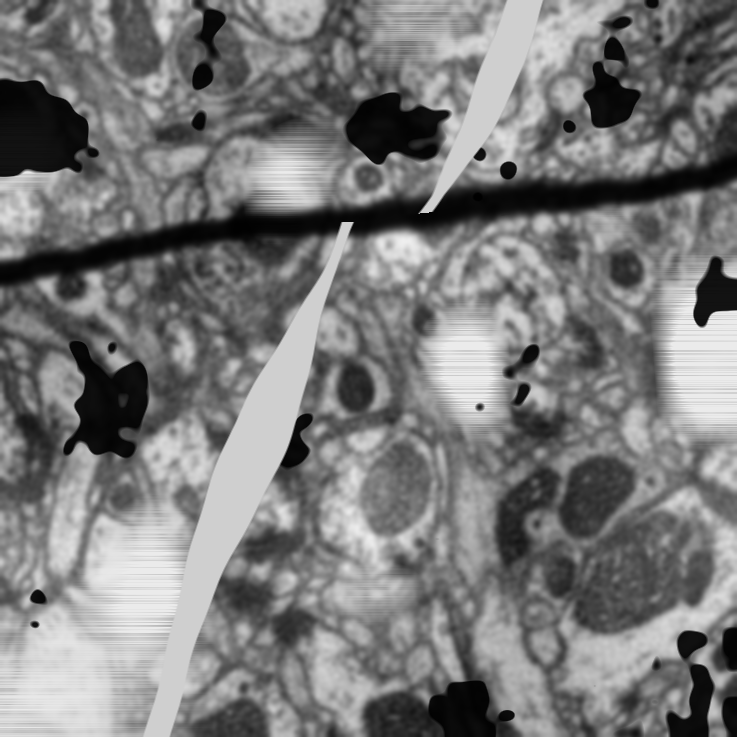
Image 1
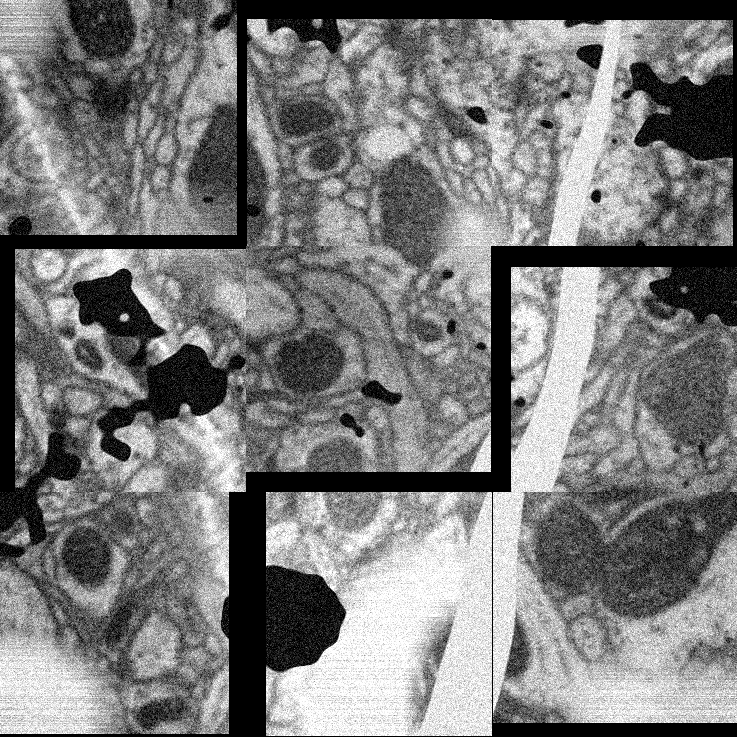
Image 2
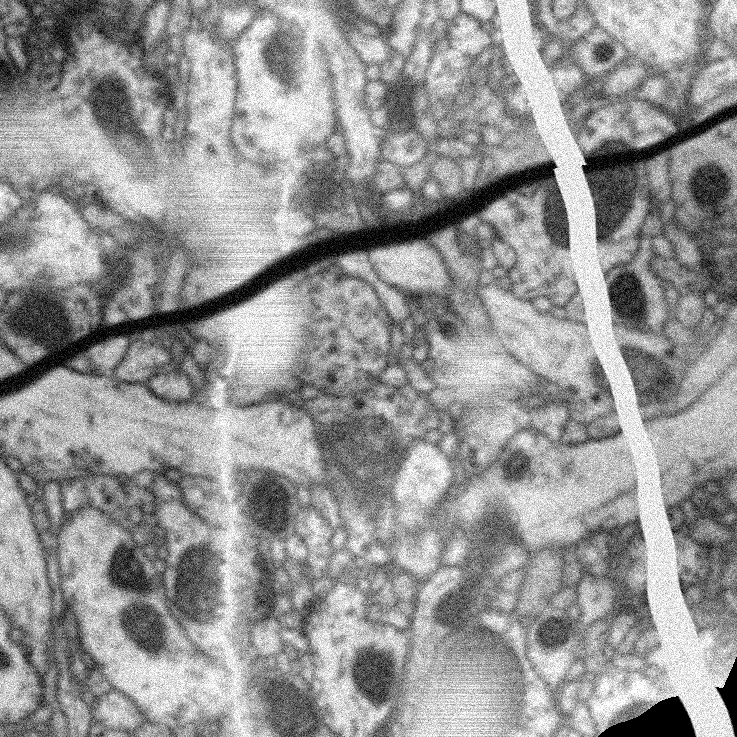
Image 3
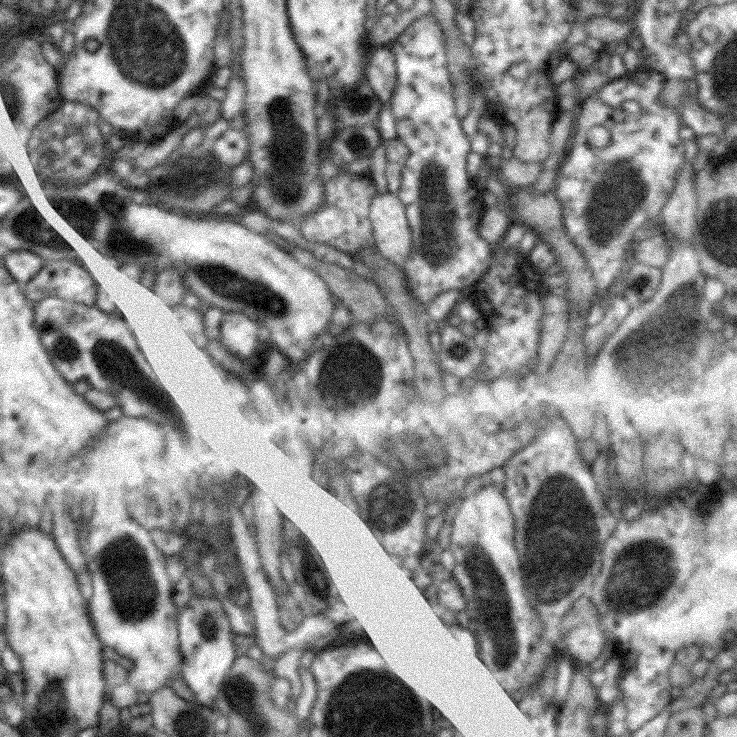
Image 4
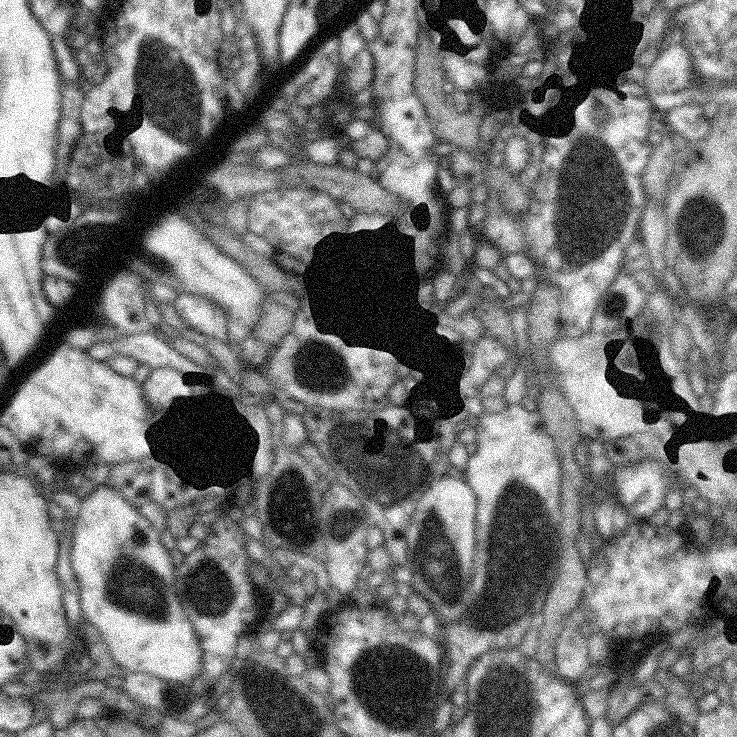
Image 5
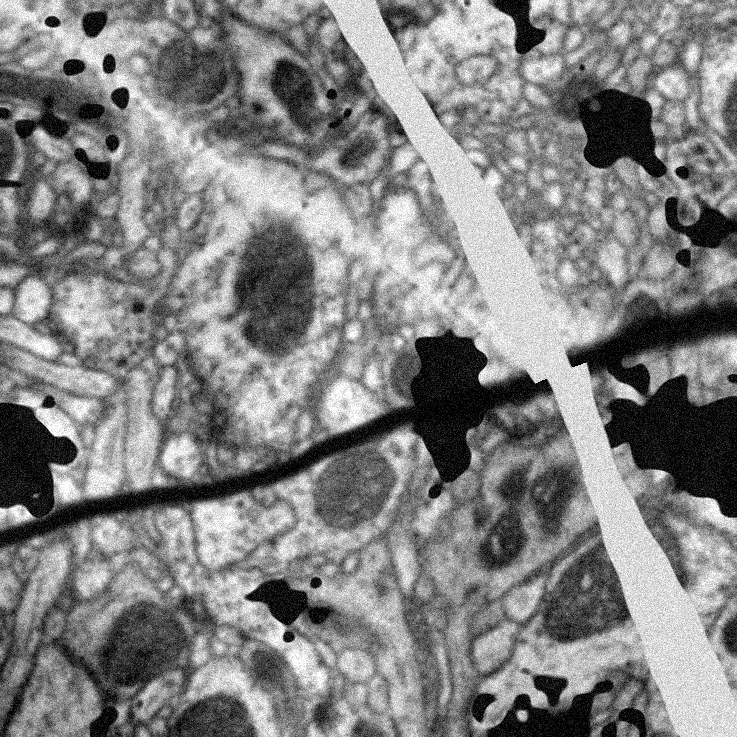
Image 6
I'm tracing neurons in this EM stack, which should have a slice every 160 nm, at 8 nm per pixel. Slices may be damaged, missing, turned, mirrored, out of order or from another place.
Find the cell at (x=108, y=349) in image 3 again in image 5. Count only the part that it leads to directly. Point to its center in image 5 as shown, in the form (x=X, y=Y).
(x=121, y=296)

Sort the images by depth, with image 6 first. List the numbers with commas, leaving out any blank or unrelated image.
6, 1, 2, 4, 5, 3

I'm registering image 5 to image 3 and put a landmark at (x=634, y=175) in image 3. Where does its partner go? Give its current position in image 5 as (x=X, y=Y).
(x=616, y=197)

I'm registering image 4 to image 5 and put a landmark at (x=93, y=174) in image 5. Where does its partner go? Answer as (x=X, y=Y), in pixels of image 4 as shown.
(x=56, y=139)

